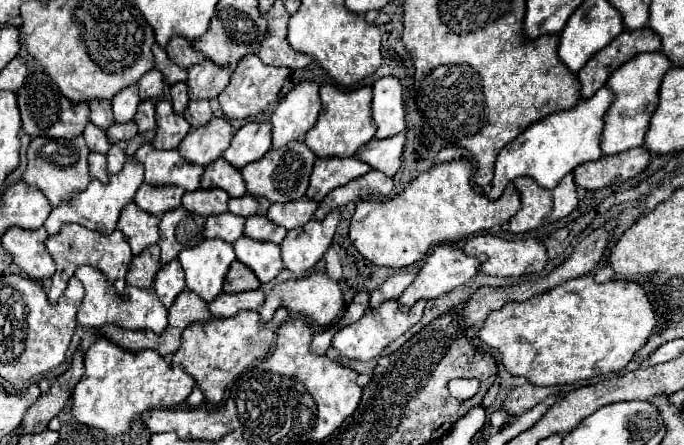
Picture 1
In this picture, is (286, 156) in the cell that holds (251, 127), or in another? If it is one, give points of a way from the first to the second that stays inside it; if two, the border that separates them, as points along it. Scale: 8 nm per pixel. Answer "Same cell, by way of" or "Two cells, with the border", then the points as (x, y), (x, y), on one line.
Two cells, with the border (240, 169), (252, 162), (257, 162), (273, 147)

